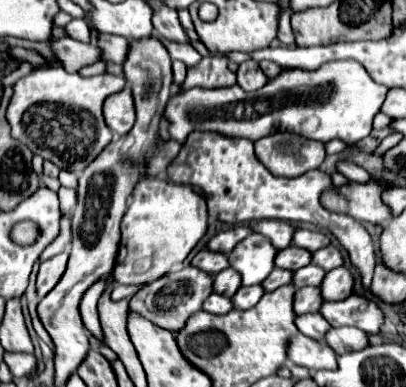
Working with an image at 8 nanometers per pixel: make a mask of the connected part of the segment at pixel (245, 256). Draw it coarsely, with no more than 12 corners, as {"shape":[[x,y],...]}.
{"shape":[[238,242],[228,254],[242,286],[260,284],[274,268],[276,248]]}

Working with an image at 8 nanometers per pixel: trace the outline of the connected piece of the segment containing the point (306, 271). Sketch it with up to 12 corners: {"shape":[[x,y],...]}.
{"shape":[[308,264],[294,272],[292,286],[320,286],[324,272]]}

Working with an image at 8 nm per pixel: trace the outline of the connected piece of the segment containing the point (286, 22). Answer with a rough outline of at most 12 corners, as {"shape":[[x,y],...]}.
{"shape":[[291,10],[281,15],[277,38],[283,45],[295,45],[290,25]]}

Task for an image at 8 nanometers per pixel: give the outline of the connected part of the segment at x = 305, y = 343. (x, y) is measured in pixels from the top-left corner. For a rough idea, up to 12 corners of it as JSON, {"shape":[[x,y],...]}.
{"shape":[[304,334],[290,338],[286,354],[310,370],[334,370],[334,350]]}

